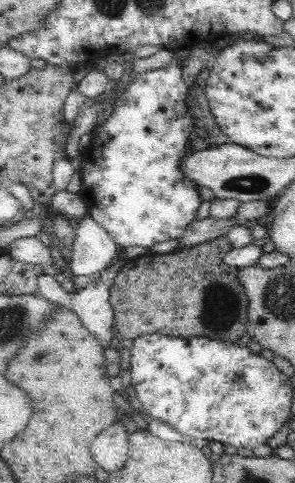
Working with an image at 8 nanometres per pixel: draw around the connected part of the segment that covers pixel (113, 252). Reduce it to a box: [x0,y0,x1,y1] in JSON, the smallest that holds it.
[66,213,121,277]

